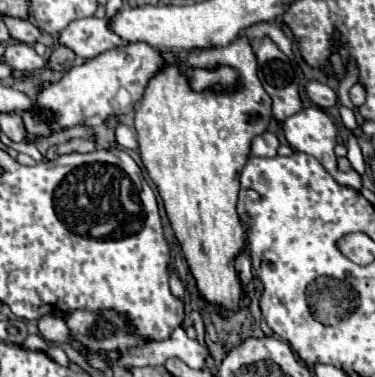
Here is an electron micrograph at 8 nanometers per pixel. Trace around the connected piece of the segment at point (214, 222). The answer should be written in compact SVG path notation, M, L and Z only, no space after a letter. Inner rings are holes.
M245 37L237 39L235 43L221 47L221 49L205 49L205 51L193 51L193 53L163 53L167 61L171 61L159 75L155 75L141 99L141 105L135 113L135 129L137 141L139 141L139 155L143 167L147 169L151 181L157 185L159 195L165 203L167 217L171 221L171 227L175 231L175 237L183 249L183 257L189 265L189 271L193 273L197 281L199 297L213 307L239 309L241 301L241 281L237 279L235 259L245 247L245 231L241 227L239 215L235 211L237 205L237 193L239 183L237 175L241 175L241 169L247 163L247 157L251 153L251 141L253 137L267 131L271 121L271 99L265 93L259 77L257 77L257 59L255 53ZM173 61L185 61L189 65L197 67L217 67L217 65L231 65L239 71L239 85L241 89L229 95L223 93L195 93L189 89L185 77L179 73L179 67Z

